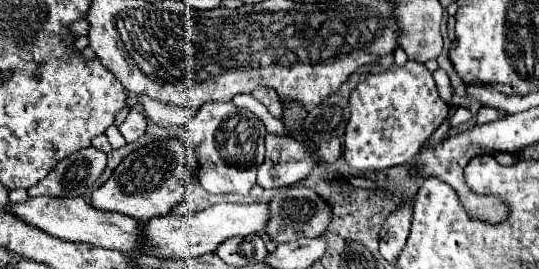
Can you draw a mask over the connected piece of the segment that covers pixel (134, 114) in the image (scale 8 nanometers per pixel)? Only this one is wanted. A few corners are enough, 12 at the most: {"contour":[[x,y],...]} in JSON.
{"contour":[[130,111],[120,129],[126,143],[134,143],[146,131],[146,117]]}

